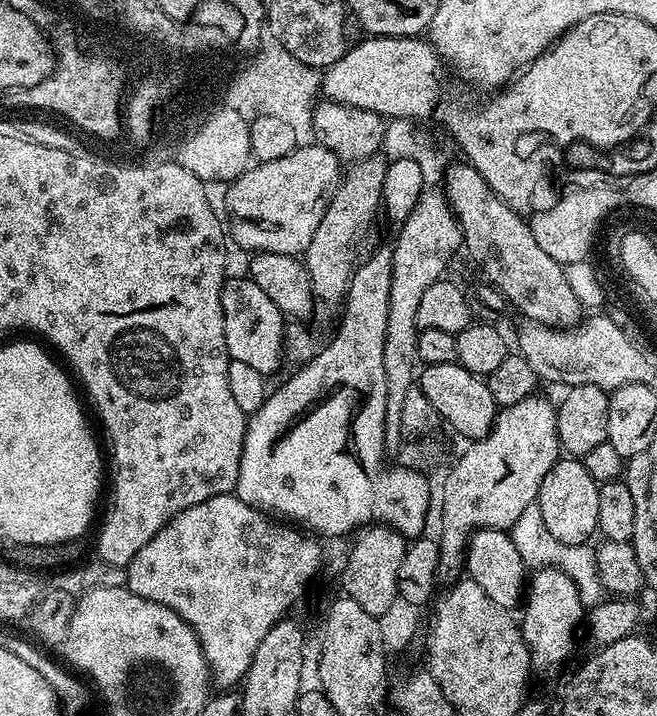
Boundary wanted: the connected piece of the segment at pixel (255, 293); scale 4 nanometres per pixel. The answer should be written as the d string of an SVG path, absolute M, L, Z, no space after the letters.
M241 274L225 279L222 286L222 314L224 315L224 337L229 357L245 366L258 370L265 378L285 363L284 330L286 316L270 302L269 296L247 275Z

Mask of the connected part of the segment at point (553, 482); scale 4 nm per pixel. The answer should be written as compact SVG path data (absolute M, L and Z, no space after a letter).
M561 458L556 465L542 478L542 490L538 490L536 505L542 510L542 522L546 522L546 530L558 538L558 542L566 542L566 546L588 544L591 536L598 532L598 490L600 485L590 478L583 459Z

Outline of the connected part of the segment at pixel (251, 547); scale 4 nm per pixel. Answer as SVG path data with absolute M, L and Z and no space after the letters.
M235 494L215 496L198 506L190 506L186 510L182 510L170 523L162 526L162 530L158 530L158 534L154 534L154 538L150 538L150 542L146 542L146 546L142 546L142 550L138 550L138 554L134 554L134 558L126 566L126 573L128 572L126 586L134 594L138 594L150 602L158 602L162 606L177 612L195 630L204 656L208 660L208 671L215 687L217 684L217 689L232 690L243 681L250 662L254 658L254 650L258 650L262 638L266 638L266 634L270 634L270 626L274 626L279 620L285 619L291 613L288 611L291 610L292 604L298 603L307 594L308 587L315 582L316 575L320 572L320 563L324 560L323 554L320 553L319 543L321 544L319 539L305 534L299 527L289 526L284 522L273 522L265 513L260 512L257 508L251 508Z

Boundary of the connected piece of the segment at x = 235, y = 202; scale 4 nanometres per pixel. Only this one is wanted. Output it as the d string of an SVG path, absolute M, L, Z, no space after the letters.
M315 142L298 146L286 158L253 163L227 185L224 204L228 207L226 228L231 243L245 248L248 254L273 252L299 257L310 246L310 238L322 222L324 205L332 201L341 179L341 160Z

